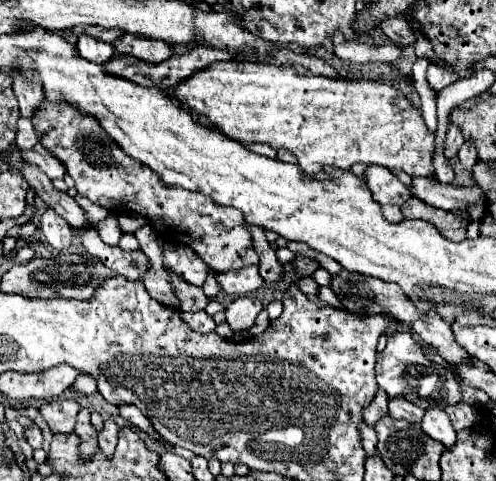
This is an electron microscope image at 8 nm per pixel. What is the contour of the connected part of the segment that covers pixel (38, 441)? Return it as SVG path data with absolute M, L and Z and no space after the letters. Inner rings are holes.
M33 424L33 426L25 428L25 440L31 444L31 448L33 448L33 450L41 448L41 444L43 444L43 434L41 434L41 430L39 430L39 426L37 426L37 424Z

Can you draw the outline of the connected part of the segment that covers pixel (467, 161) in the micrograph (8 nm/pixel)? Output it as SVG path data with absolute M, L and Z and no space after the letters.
M465 142L463 146L461 146L461 150L459 150L459 162L465 166L465 169L472 175L473 166L475 166L475 162L477 162L477 150L475 150L475 146L471 144L471 142Z

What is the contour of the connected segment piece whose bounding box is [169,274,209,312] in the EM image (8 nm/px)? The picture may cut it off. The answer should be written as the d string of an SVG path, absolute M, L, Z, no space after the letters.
M171 276L171 284L175 288L175 294L181 302L181 310L183 312L197 312L197 310L205 310L205 306L209 304L209 298L203 294L203 288L195 288L191 284L183 284L183 280L179 280L177 276Z

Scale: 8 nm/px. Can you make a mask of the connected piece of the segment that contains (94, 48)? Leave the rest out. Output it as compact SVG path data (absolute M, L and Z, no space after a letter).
M87 34L79 36L77 50L85 60L91 60L91 62L97 62L97 64L105 64L113 56L113 46L111 44L95 40L95 38L87 36Z

